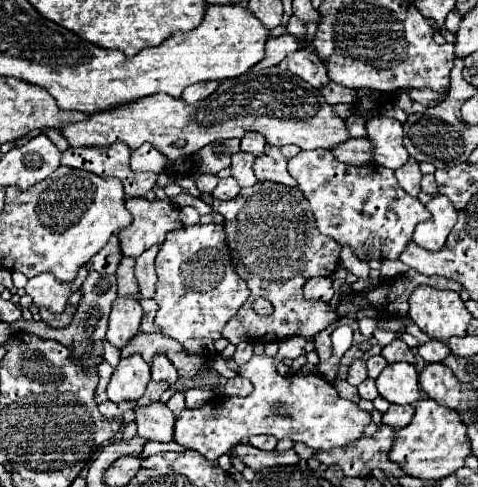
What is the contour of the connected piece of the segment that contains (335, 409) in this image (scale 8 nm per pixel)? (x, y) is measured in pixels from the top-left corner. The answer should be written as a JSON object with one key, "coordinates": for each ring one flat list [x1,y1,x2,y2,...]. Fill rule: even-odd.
{"coordinates":[[261,354,253,356,239,368,239,376,249,378,255,390,249,396,221,396,195,410,183,410,175,418,173,440,203,454,207,460,217,460,243,438,253,434,269,434,275,438,291,438,315,450,341,448,361,438,363,428,371,422,371,414,357,408,357,404,341,398,335,388,317,374,307,376,279,376,273,358]]}

